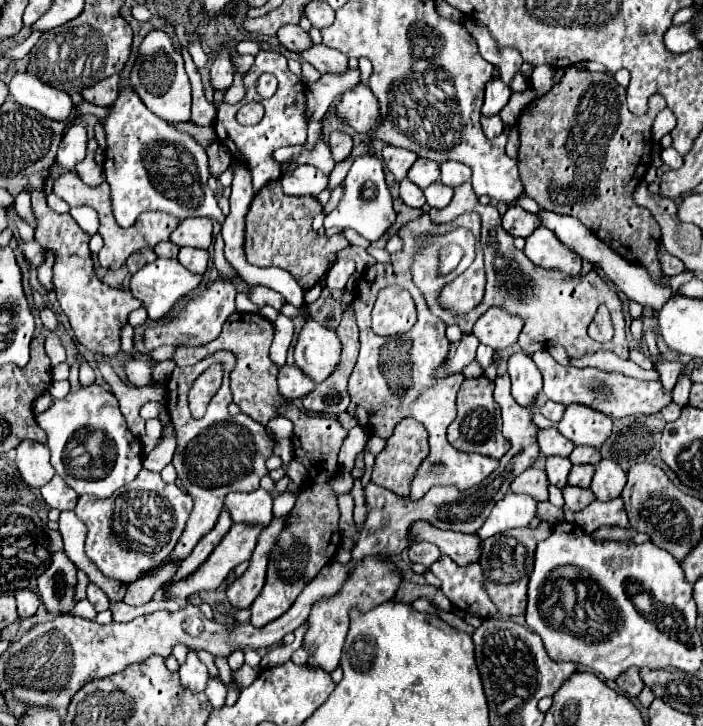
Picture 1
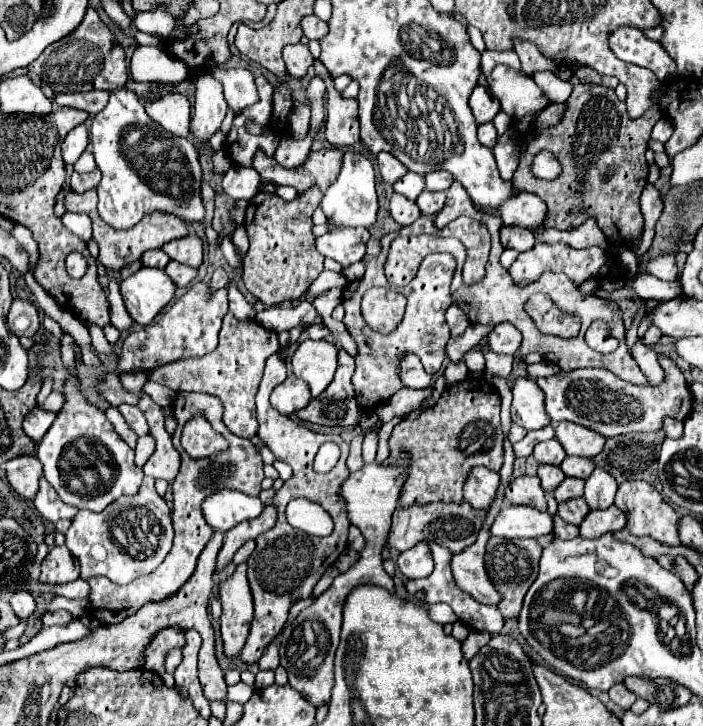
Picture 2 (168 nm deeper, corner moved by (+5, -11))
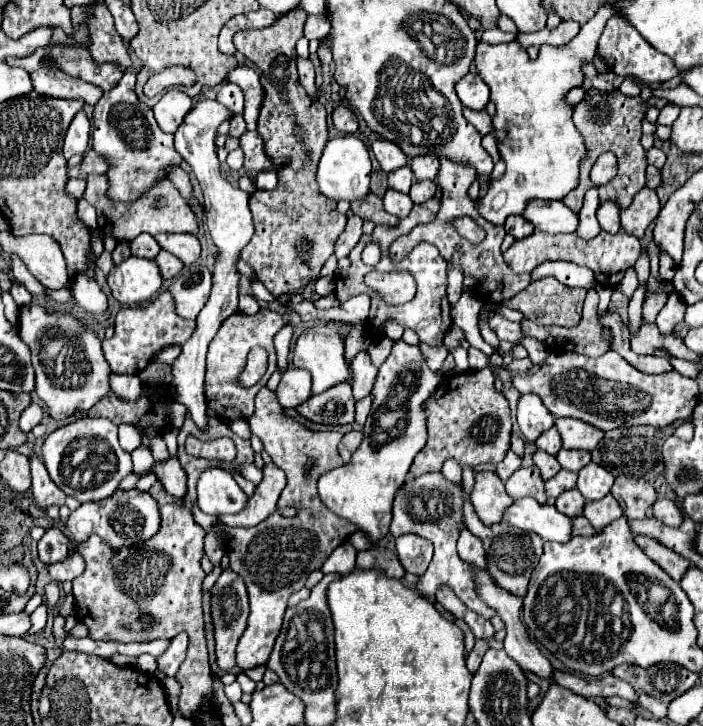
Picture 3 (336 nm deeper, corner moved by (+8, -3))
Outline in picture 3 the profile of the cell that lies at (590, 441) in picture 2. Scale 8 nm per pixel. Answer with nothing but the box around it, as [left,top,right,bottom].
[556,419,604,451]

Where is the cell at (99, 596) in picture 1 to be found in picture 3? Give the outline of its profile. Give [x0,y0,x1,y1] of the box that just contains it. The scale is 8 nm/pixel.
[50,551,84,583]

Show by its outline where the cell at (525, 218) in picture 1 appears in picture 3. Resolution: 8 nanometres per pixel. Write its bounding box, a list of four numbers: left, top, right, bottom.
[504,215,534,239]

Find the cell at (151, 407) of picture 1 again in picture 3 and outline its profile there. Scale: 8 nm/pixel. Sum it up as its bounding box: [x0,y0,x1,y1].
[110,373,142,401]

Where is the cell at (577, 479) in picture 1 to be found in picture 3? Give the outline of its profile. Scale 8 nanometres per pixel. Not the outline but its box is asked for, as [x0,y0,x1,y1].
[546,469,576,499]

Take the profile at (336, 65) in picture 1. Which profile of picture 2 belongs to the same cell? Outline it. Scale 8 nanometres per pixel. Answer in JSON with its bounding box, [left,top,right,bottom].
[313,59,359,147]

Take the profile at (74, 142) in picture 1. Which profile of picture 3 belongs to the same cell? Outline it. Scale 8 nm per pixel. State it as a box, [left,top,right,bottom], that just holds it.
[64,111,90,159]

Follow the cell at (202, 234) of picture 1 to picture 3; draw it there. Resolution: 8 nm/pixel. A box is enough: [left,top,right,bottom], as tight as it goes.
[154,233,200,265]

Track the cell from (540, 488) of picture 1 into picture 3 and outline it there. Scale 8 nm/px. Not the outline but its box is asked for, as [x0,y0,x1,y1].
[506,467,546,503]

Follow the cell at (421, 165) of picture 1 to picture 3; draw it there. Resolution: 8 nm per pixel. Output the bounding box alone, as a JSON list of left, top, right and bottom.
[388,165,414,193]

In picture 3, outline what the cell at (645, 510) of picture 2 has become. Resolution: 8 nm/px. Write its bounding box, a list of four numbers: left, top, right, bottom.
[610,475,656,521]

